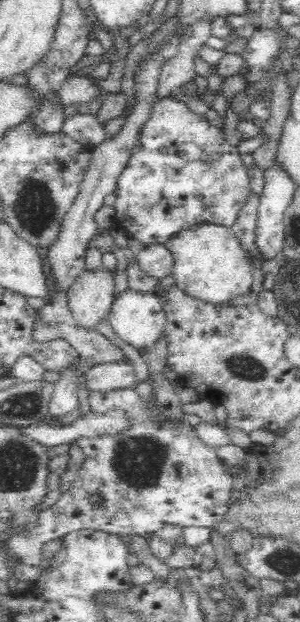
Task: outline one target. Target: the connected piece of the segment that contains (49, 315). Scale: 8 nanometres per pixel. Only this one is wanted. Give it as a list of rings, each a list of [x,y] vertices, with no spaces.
[[[152,57],[145,63],[145,66],[141,67],[141,70],[137,71],[137,75],[133,79],[135,104],[125,124],[113,138],[106,139],[95,147],[91,155],[92,159],[88,173],[86,173],[81,185],[81,190],[62,220],[60,231],[57,233],[54,243],[46,248],[48,265],[52,267],[52,277],[54,277],[54,285],[56,285],[56,293],[52,296],[48,295],[45,301],[37,305],[39,318],[42,320],[42,324],[46,324],[46,326],[55,328],[60,326],[61,323],[73,323],[74,321],[70,306],[68,305],[67,293],[70,286],[76,281],[77,275],[84,271],[84,258],[89,241],[96,234],[100,233],[97,223],[94,221],[94,213],[105,204],[104,200],[107,195],[115,193],[118,176],[122,173],[126,164],[128,164],[130,153],[132,153],[136,141],[138,141],[138,131],[140,131],[143,123],[146,123],[146,119],[150,117],[153,105],[150,99],[156,93],[156,83],[158,83],[158,75],[160,75],[163,62],[160,57]]]

